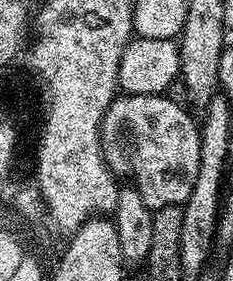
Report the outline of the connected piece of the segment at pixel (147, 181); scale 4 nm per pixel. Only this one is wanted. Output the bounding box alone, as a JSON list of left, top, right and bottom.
[101,94,201,209]

